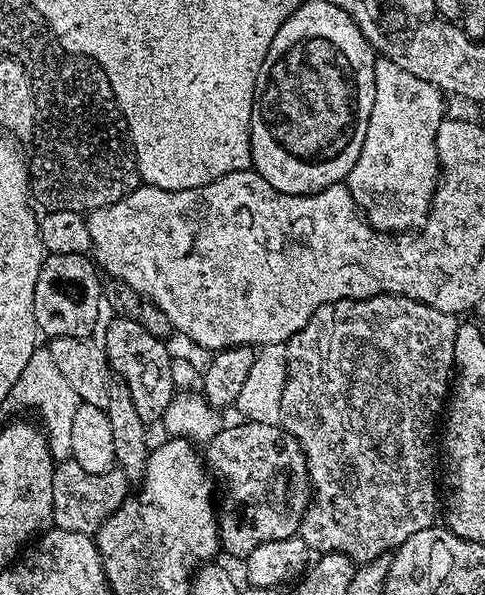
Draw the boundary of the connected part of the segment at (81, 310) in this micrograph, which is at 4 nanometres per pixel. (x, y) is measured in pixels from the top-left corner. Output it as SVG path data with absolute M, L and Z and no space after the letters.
M47 254L34 286L34 316L39 332L50 339L91 338L98 323L98 310L104 307L104 279L89 254Z

